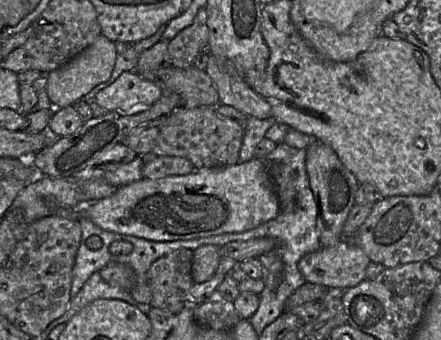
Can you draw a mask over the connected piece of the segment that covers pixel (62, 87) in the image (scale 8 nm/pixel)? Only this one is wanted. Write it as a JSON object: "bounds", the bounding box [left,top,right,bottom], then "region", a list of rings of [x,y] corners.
{"bounds":[46,36,117,108],"region":[[[98,36],[96,40],[60,68],[49,72],[46,92],[53,108],[74,105],[95,86],[106,82],[111,77],[117,57],[116,45],[107,37]]]}

